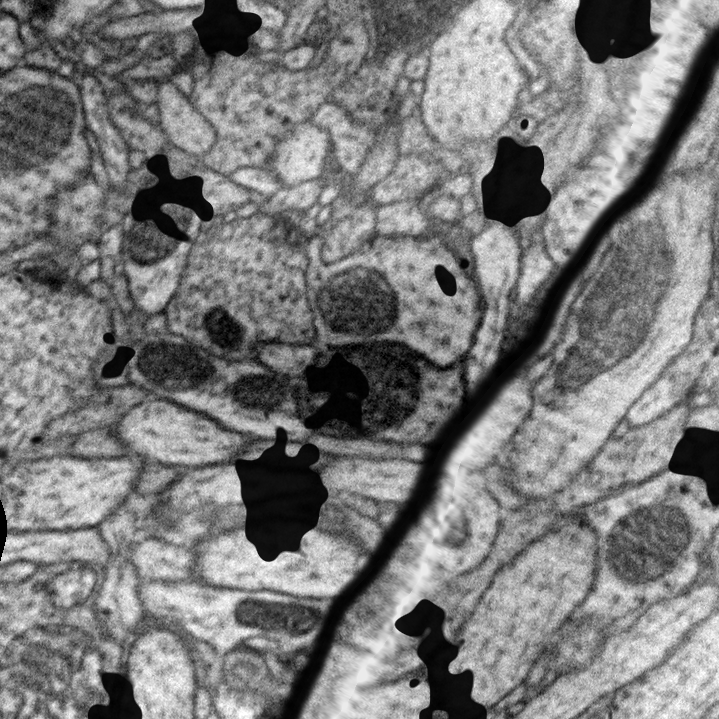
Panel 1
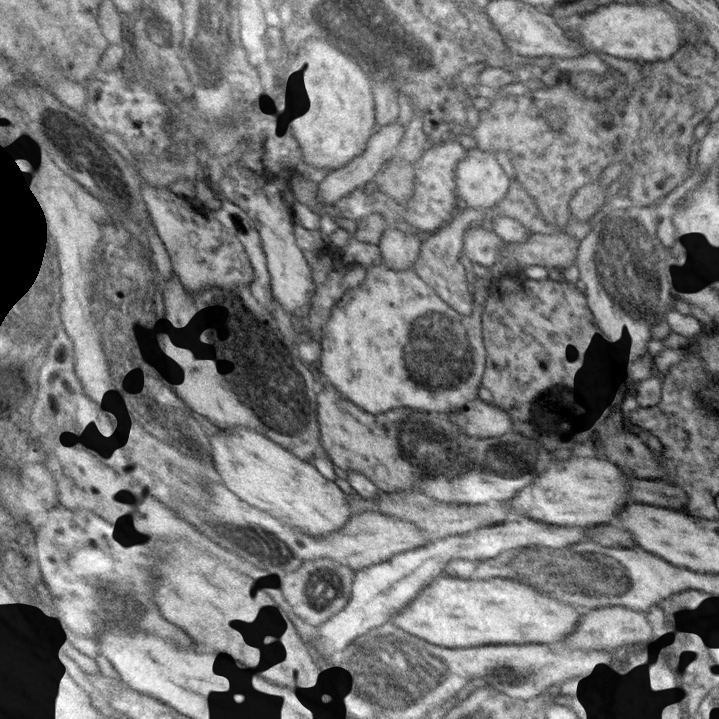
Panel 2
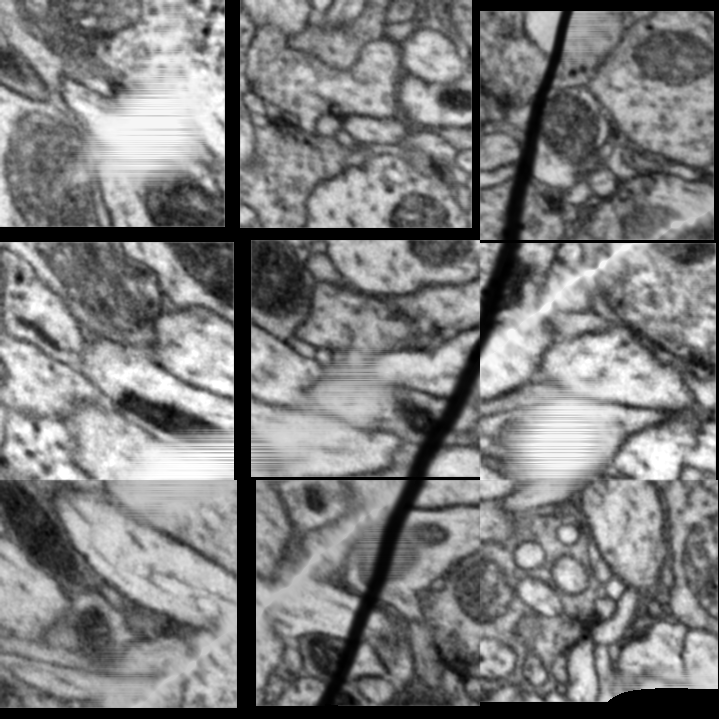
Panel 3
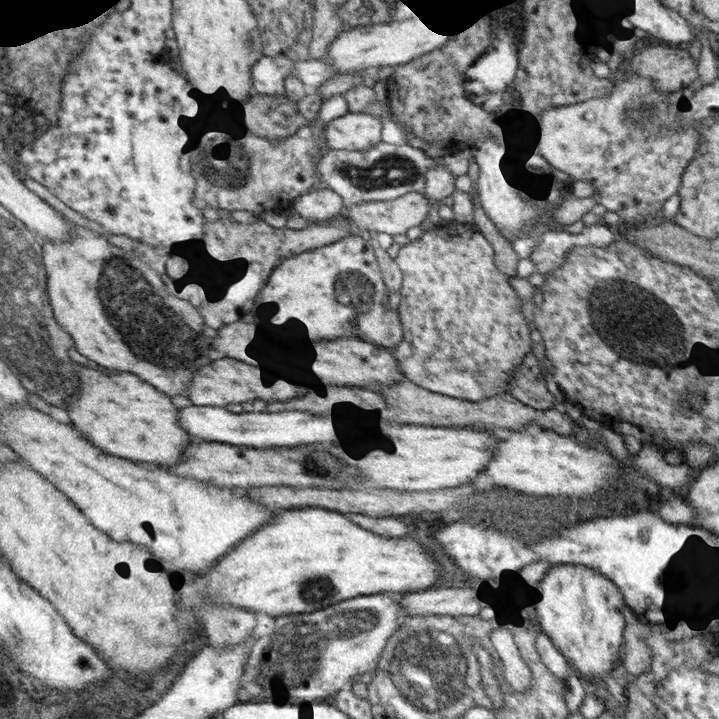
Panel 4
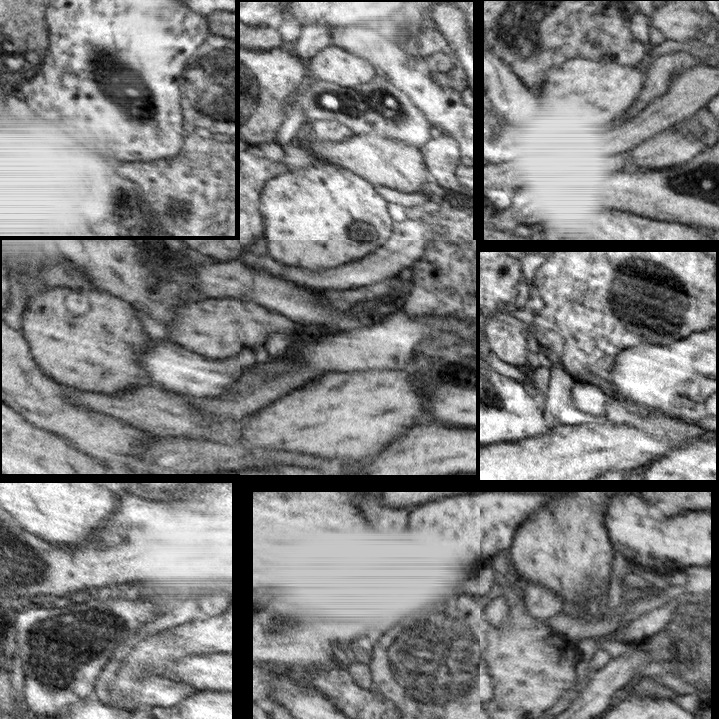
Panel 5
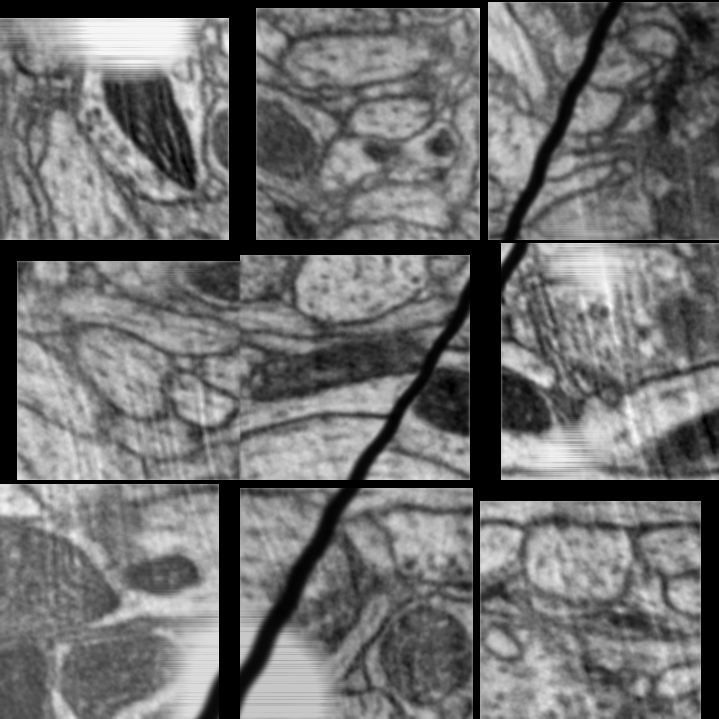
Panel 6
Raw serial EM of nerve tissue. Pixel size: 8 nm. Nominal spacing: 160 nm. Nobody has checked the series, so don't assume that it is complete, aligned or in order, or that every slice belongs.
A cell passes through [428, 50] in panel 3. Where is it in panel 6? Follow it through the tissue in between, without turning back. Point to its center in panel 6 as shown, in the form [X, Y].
[393, 119]

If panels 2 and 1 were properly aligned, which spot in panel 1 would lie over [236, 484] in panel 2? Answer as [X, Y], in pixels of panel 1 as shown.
[528, 411]

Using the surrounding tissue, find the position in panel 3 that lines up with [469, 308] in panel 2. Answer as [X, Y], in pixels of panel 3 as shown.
[452, 191]

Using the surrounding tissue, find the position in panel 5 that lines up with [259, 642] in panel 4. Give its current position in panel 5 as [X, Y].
[263, 601]

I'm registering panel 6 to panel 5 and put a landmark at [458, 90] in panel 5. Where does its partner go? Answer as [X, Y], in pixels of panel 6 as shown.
[520, 121]

